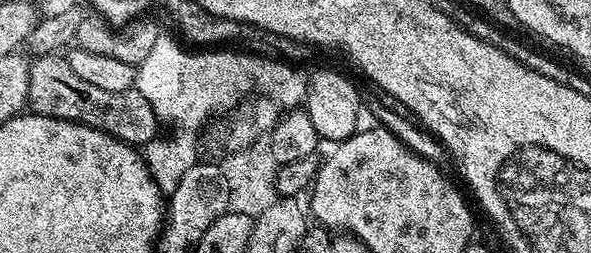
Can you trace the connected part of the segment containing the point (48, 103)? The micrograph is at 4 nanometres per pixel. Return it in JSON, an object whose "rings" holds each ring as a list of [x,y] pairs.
{"rings":[[[59,53],[41,55],[30,62],[26,106],[36,115],[80,123],[132,145],[154,144],[157,139],[155,134],[161,130],[159,118],[153,113],[153,105],[149,105],[138,89],[110,91],[89,85],[89,81],[73,73],[67,58]]]}

